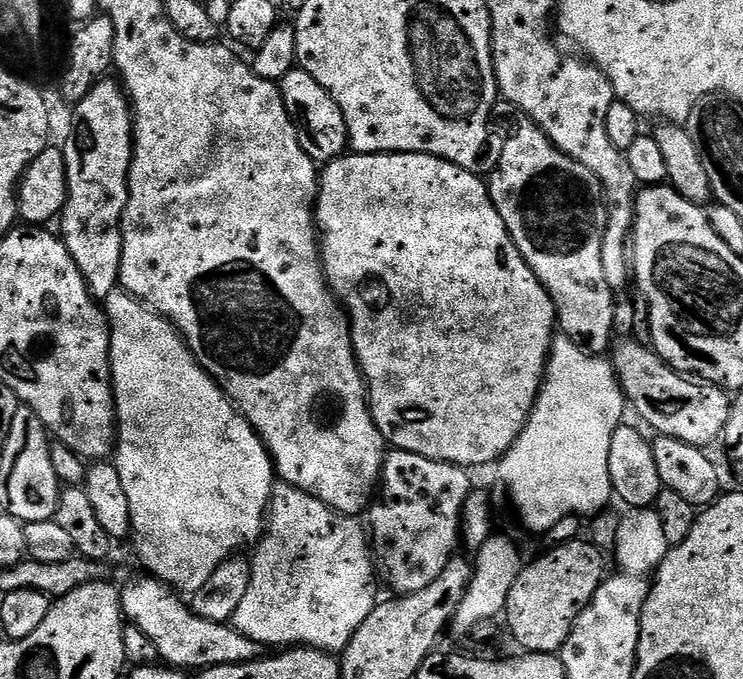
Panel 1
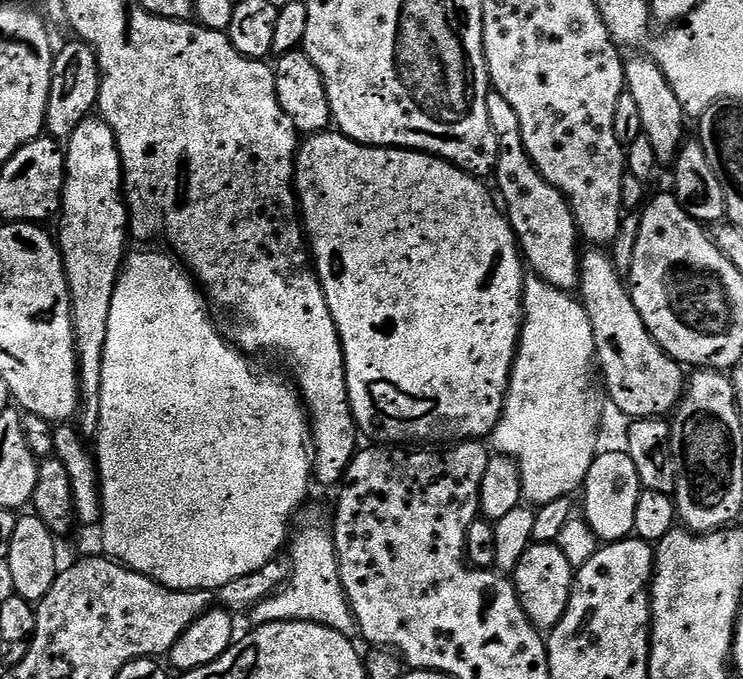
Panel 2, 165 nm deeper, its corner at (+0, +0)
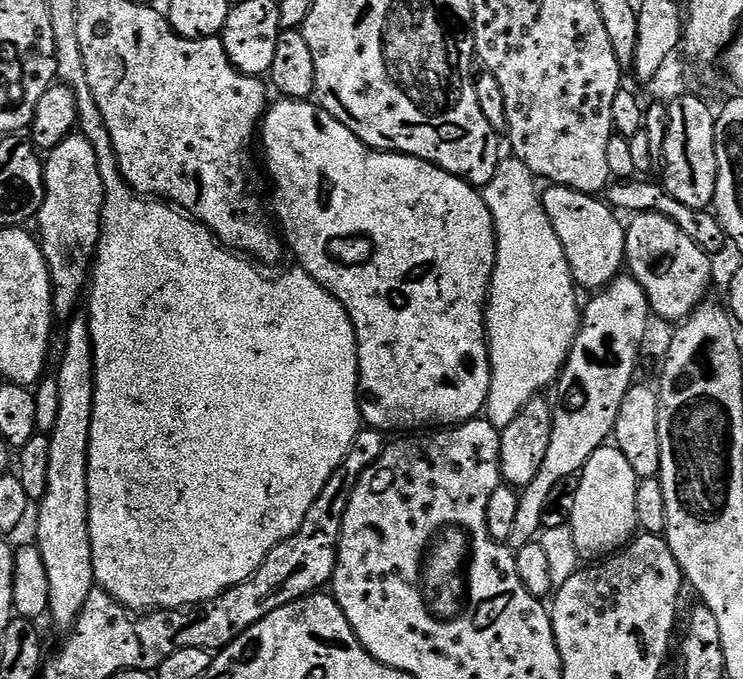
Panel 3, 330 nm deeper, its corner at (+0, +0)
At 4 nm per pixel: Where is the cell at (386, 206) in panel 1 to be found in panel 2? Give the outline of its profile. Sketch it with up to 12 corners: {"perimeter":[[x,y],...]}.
{"perimeter":[[336,130],[298,211],[357,429],[476,442],[526,264],[497,197]]}

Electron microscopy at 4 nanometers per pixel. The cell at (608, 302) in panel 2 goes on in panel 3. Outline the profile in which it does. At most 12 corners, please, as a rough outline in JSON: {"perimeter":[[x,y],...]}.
{"perimeter":[[557,184],[544,209],[577,289],[626,268],[625,221],[599,195]]}

